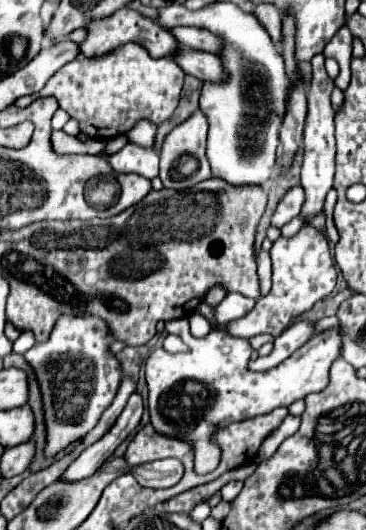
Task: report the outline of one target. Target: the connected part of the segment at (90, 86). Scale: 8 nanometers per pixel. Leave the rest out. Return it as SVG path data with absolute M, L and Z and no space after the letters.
M124 44L104 56L80 56L68 62L48 80L42 92L18 98L16 106L24 108L40 96L54 96L60 108L80 122L82 134L108 140L128 132L140 118L148 118L154 124L168 120L178 106L184 76L172 58L154 60L140 44Z

